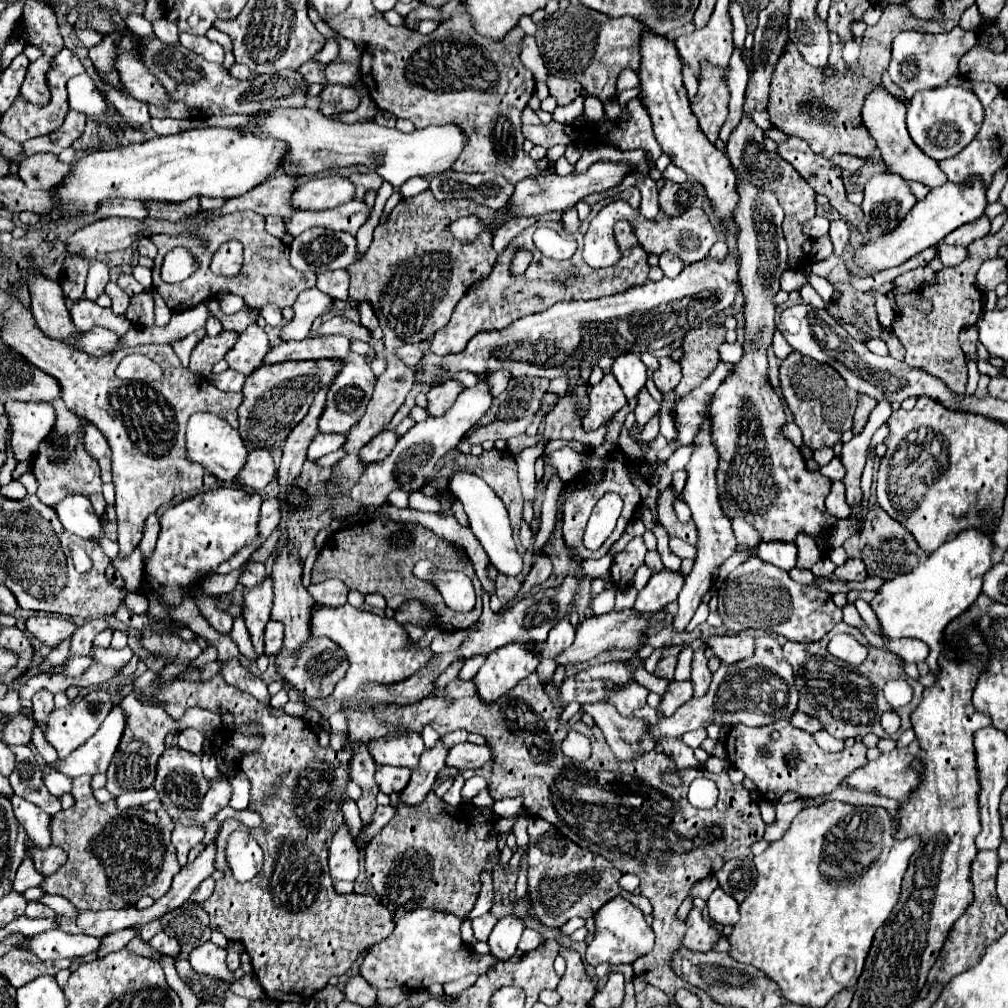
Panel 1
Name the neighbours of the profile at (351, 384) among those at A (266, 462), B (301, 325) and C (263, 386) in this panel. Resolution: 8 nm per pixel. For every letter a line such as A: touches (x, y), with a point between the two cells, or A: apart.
A: apart
B: apart
C: touches (336, 374)

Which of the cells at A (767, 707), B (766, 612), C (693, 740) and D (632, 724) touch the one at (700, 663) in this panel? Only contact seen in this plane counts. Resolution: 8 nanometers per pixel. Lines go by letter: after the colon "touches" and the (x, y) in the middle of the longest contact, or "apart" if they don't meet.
A: touches (706, 690)
B: apart
C: apart
D: apart

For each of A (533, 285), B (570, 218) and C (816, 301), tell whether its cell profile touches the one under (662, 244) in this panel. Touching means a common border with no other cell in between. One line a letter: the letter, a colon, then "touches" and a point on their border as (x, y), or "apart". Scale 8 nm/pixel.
A: touches (635, 237)
B: apart
C: apart

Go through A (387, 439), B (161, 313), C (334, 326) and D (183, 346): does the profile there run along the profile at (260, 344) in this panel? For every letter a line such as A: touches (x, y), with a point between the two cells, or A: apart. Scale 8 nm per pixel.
A: apart
B: apart
C: apart
D: apart

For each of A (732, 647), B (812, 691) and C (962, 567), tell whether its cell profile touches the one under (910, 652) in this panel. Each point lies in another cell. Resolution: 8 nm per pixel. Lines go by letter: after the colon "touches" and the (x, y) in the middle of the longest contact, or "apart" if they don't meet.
A: apart
B: touches (895, 654)
C: touches (913, 638)

